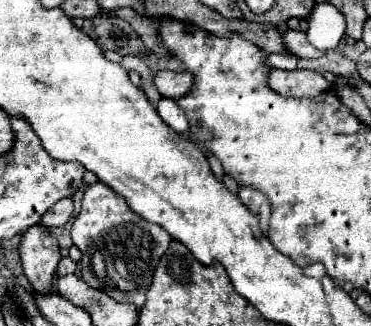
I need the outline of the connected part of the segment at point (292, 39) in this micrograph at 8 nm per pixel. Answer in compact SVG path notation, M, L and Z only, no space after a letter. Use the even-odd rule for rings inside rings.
M287 29L283 33L283 45L289 53L293 53L295 57L301 57L301 59L317 59L317 57L323 55L323 51L319 51L313 45L307 43L307 37L305 37L303 31Z

